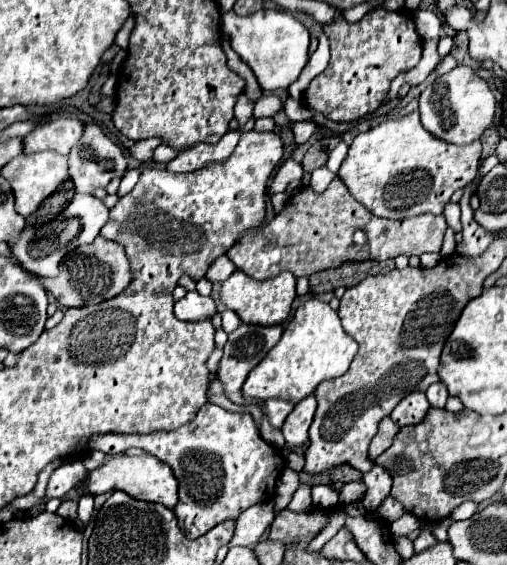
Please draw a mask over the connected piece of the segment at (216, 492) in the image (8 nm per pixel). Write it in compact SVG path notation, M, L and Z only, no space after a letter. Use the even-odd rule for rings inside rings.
M205 404L193 422L189 422L177 430L155 432L155 434L147 434L147 436L143 436L143 434L141 436L139 434L101 434L101 436L91 438L93 450L101 450L101 452L113 454L113 456L123 454L131 446L137 446L137 448L157 456L159 460L167 462L173 468L173 472L179 480L179 504L175 506L175 516L179 520L179 528L189 539L199 538L225 520L237 520L243 510L251 508L253 504L265 502L267 496L275 496L275 480L285 470L285 458L279 454L279 450L275 450L271 444L267 444L259 436L251 414L227 412L215 404Z

